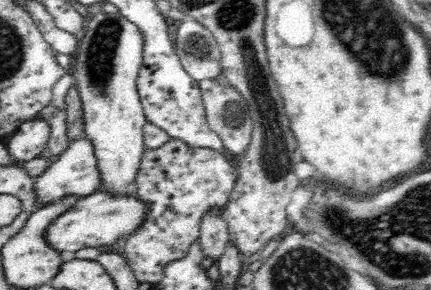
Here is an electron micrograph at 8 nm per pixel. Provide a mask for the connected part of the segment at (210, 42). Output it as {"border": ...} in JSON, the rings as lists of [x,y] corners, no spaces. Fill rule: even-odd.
{"border":[[[185,16],[176,31],[175,52],[197,82],[221,73],[221,51],[214,35],[199,20]]]}

